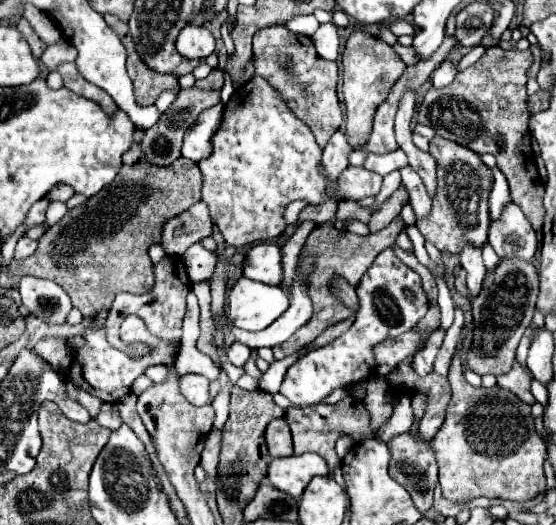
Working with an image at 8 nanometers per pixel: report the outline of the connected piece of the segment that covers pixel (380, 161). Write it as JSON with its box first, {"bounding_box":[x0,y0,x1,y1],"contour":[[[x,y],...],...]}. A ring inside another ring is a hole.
{"bounding_box":[362,150,408,176],"contour":[[[396,150],[396,152],[390,152],[390,154],[382,154],[382,156],[368,154],[366,162],[362,166],[368,168],[368,170],[374,170],[374,172],[380,172],[382,176],[386,176],[392,170],[400,170],[400,168],[408,166],[408,160],[404,158],[402,150]]]}

